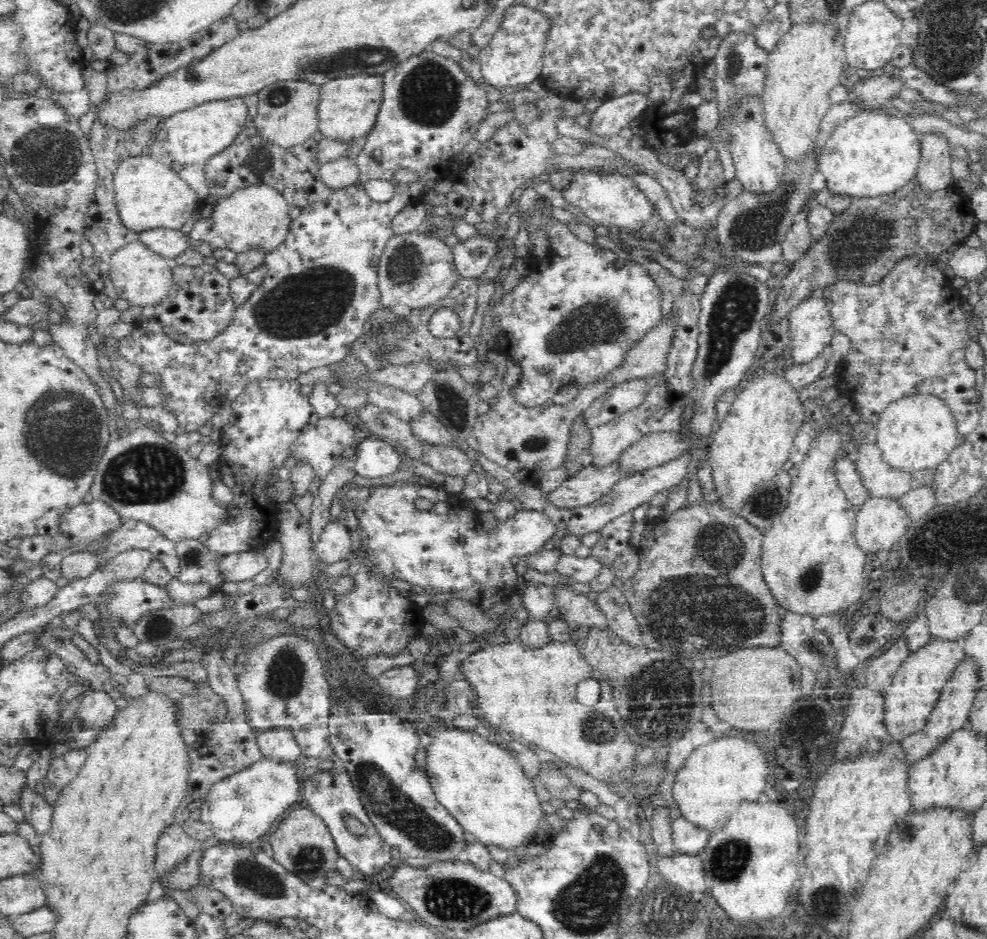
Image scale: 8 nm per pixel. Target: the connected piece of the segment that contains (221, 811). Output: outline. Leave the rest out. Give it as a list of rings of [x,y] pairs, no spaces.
[[[263,756],[241,772],[212,785],[200,803],[200,820],[213,832],[213,836],[226,842],[254,842],[260,840],[274,820],[286,810],[302,801],[302,779],[294,760],[278,760]]]

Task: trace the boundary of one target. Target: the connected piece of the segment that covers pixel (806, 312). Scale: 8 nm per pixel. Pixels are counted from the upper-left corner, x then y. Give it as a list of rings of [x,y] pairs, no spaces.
[[[825,294],[812,296],[787,315],[794,364],[809,363],[830,345],[836,329],[827,301]]]

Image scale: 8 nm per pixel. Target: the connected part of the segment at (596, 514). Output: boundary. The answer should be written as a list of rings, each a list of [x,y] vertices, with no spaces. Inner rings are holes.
[[[678,457],[662,466],[645,469],[643,473],[630,475],[628,478],[619,480],[617,485],[612,488],[612,493],[602,496],[598,502],[590,504],[590,506],[577,507],[571,510],[570,521],[566,524],[566,530],[570,535],[584,536],[590,532],[604,532],[606,526],[612,520],[619,518],[627,513],[632,513],[634,509],[643,504],[649,504],[652,498],[658,493],[668,492],[675,488],[678,484],[686,482],[688,459],[686,457]]]

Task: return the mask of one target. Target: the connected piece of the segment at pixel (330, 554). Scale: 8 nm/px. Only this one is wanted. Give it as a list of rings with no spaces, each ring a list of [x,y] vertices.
[[[334,519],[323,529],[318,543],[313,544],[316,562],[334,564],[342,560],[347,561],[356,543],[357,539],[352,531]]]

